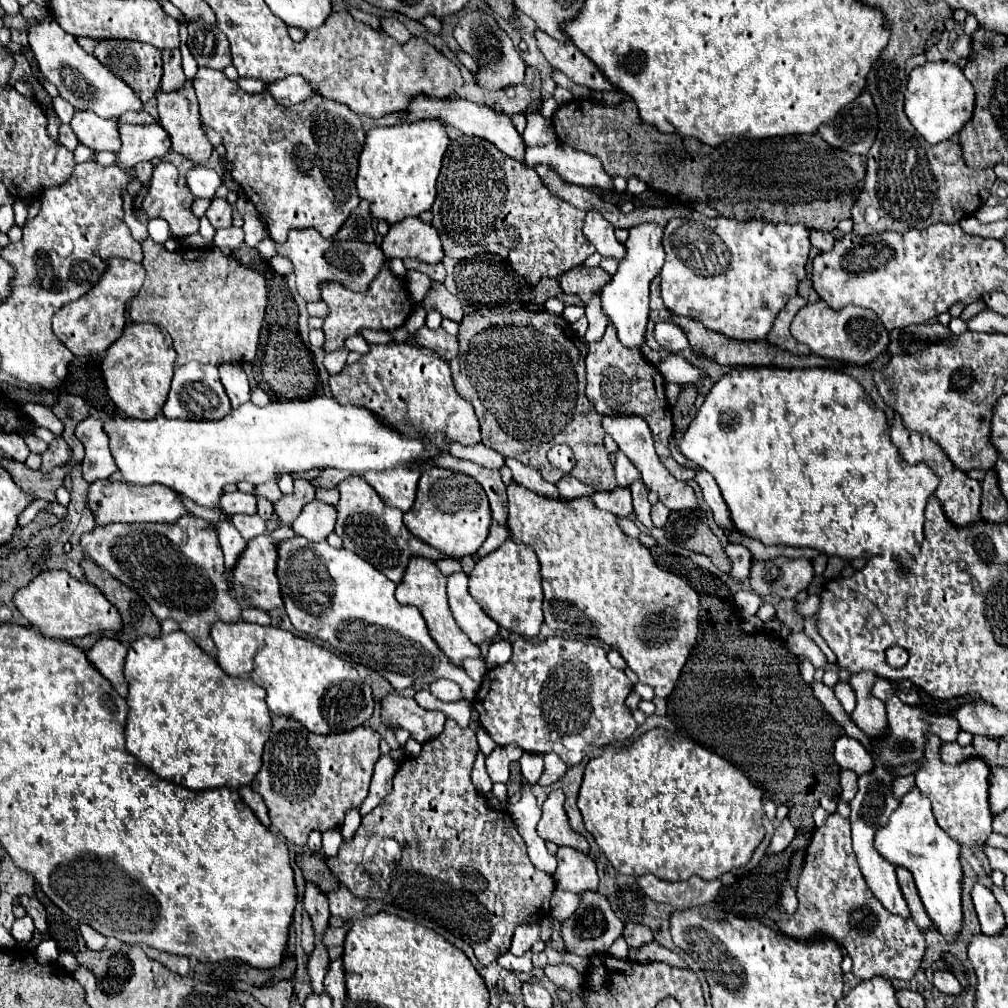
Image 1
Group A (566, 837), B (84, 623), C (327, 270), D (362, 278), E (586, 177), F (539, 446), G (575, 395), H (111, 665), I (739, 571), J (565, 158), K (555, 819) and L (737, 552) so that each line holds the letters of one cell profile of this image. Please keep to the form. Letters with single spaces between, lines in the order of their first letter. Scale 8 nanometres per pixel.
A K
B
C D
E J
F G
H
I L

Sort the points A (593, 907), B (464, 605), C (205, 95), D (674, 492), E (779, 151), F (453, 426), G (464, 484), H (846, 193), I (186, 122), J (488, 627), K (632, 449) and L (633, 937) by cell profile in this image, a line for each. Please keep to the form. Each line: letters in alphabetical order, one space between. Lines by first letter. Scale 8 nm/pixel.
A
B J
C
D K
E H
F
G
I
L

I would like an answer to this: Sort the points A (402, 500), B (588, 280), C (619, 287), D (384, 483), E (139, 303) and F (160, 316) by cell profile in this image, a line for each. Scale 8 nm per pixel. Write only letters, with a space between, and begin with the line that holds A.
A D
B
C
E F

